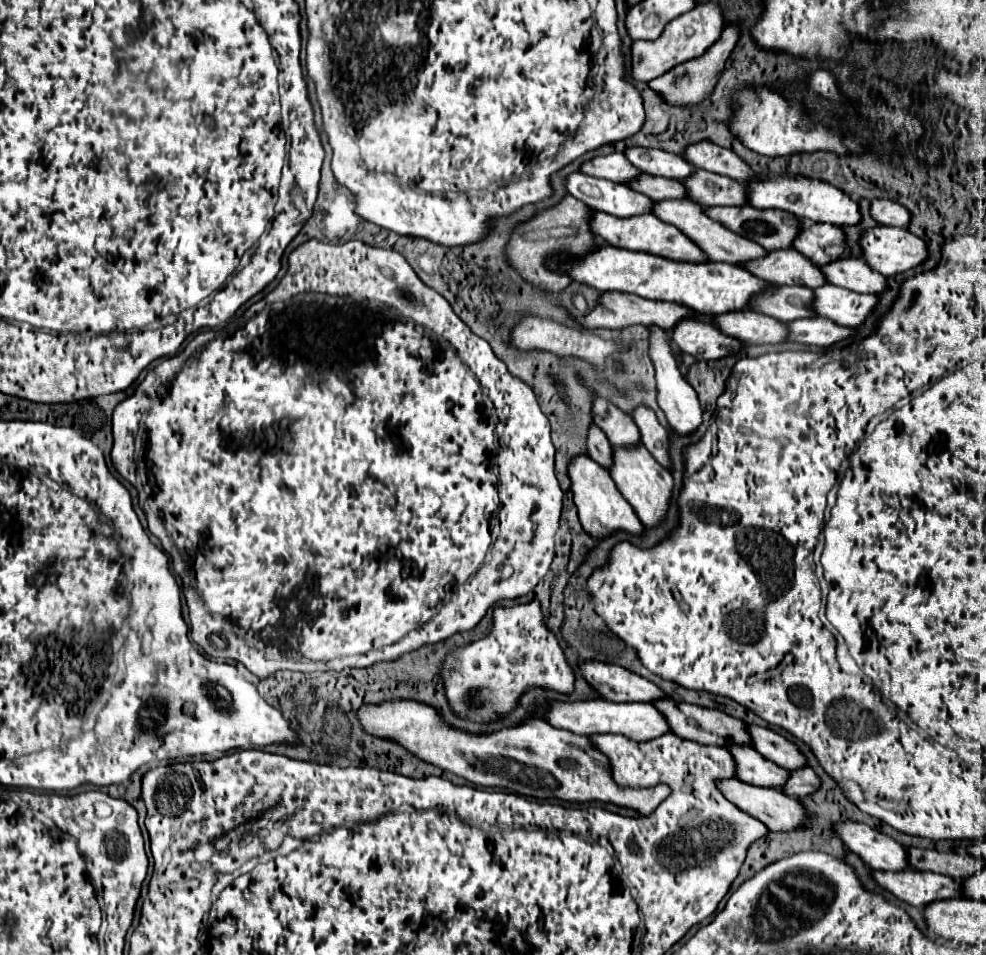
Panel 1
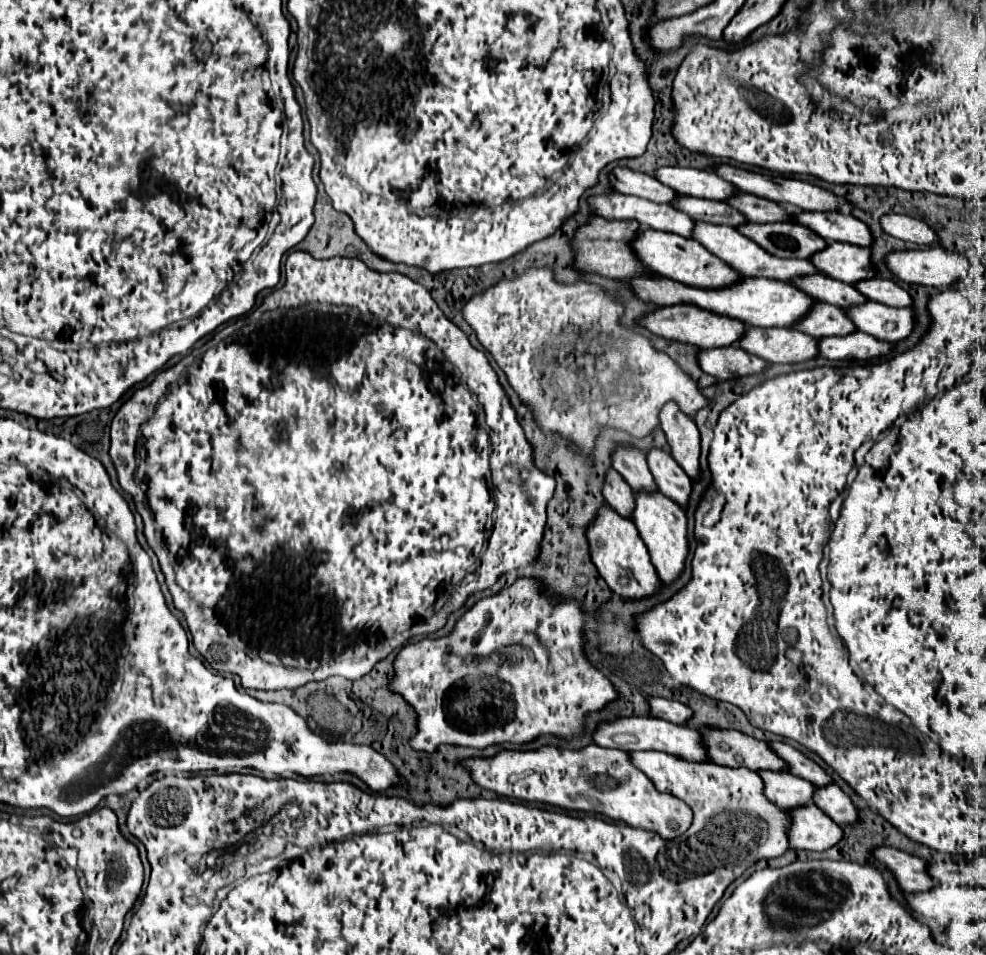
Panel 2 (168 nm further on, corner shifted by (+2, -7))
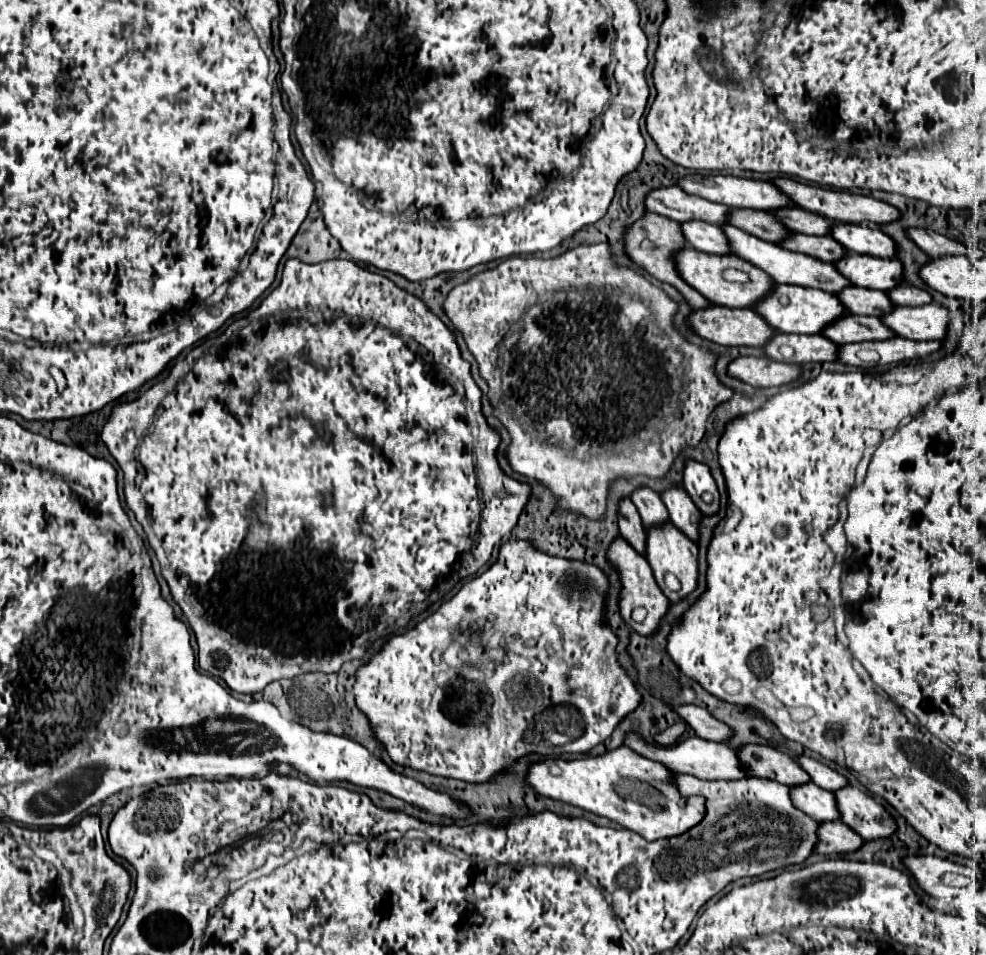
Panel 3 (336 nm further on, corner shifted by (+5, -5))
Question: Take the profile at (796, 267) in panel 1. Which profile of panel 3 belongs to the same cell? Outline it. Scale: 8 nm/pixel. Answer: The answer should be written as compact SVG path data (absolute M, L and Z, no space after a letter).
M848 285L840 293L836 293L836 297L842 301L842 305L846 305L846 311L854 315L882 317L892 309L892 303L884 291L874 291L866 287Z

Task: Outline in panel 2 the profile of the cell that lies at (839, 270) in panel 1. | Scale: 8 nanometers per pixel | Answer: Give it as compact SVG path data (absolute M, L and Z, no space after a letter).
M867 279L861 283L855 283L855 287L871 301L877 301L889 307L909 307L913 303L911 295L889 279Z

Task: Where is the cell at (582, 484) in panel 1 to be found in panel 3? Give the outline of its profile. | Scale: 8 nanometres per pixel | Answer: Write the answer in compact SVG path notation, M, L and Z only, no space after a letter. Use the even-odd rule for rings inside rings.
M618 537L618 541L614 541L614 545L610 545L610 549L608 549L608 553L606 553L606 559L610 561L610 565L614 565L614 569L616 569L618 575L620 575L620 585L622 585L622 589L620 589L618 609L620 609L622 619L624 619L634 631L638 631L640 635L650 635L650 633L654 633L654 629L658 627L662 615L668 611L668 603L670 603L670 601L668 601L666 595L662 593L662 589L658 587L658 583L656 583L656 579L654 579L654 575L652 575L652 569L650 569L648 561L646 561L646 557L640 555L628 541L624 541L622 537ZM636 607L644 607L644 609L648 611L648 615L646 615L646 619L644 619L642 623L638 623L638 621L632 619L632 611L634 611Z

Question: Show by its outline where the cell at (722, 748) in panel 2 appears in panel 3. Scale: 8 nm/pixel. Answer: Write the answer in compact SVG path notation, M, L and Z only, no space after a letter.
M758 743L742 745L740 749L736 749L736 757L746 775L770 777L788 787L810 781L808 773L790 755L770 745L758 745Z

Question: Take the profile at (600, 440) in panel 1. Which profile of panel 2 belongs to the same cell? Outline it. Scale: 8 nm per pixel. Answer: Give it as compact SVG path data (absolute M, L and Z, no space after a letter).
M609 469L605 477L605 487L603 487L605 501L613 511L617 511L625 519L633 519L633 509L635 509L635 495L631 487L625 483L625 479L615 471Z

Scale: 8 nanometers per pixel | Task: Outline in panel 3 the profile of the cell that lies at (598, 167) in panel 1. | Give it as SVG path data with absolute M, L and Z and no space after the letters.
M662 187L648 191L644 205L648 211L660 213L672 221L690 221L690 219L702 219L714 225L724 225L726 215L730 207L718 205L712 201L706 201L696 195L684 193L680 187Z

